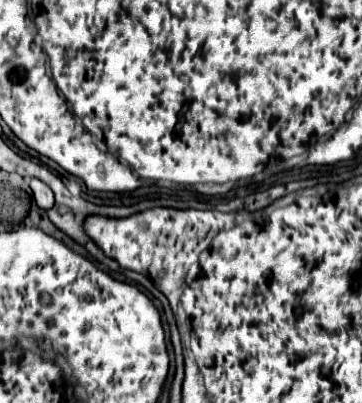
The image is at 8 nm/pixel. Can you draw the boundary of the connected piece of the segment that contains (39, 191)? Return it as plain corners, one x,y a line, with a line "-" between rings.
31,179
29,185
33,189
33,197
35,197
37,205
43,210
51,209
51,205
54,205
55,202
53,191
39,179

